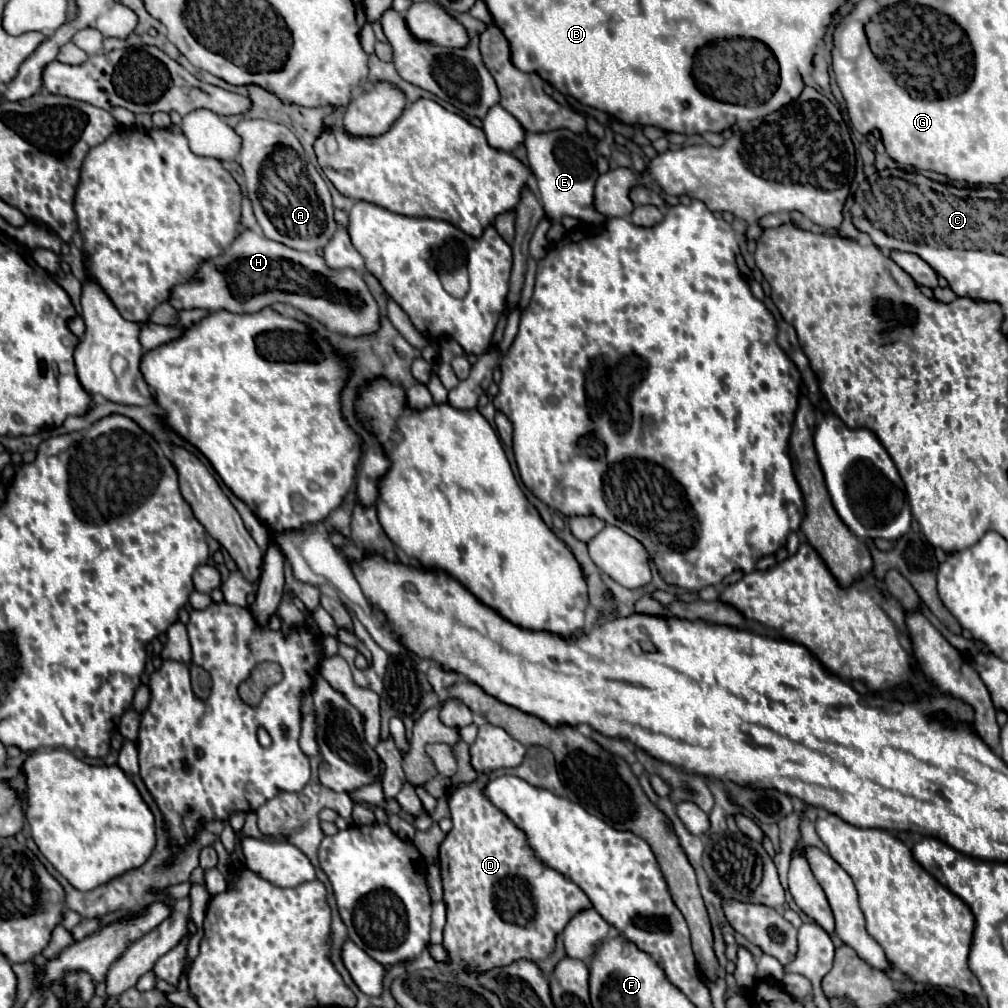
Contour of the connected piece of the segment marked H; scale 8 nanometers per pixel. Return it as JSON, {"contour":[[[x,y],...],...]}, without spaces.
{"contour":[[[244,231],[234,239],[234,243],[218,257],[204,261],[200,265],[200,271],[196,275],[198,283],[182,283],[176,285],[170,293],[170,305],[178,311],[182,309],[208,309],[208,311],[232,311],[232,313],[256,313],[262,307],[268,307],[276,301],[290,303],[304,311],[306,315],[318,319],[324,323],[330,331],[342,333],[342,335],[364,335],[374,333],[378,329],[378,303],[368,291],[362,275],[358,275],[352,269],[328,269],[324,265],[324,259],[318,253],[302,253],[296,249],[290,249],[286,245],[280,245],[276,241],[270,241],[266,237],[256,235],[254,231]]]}

